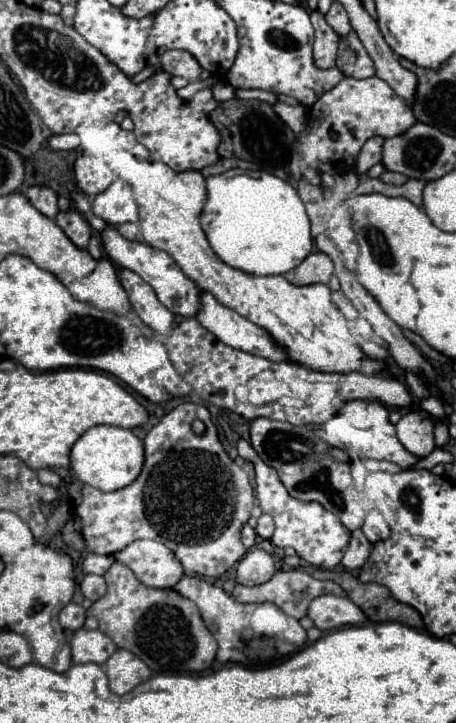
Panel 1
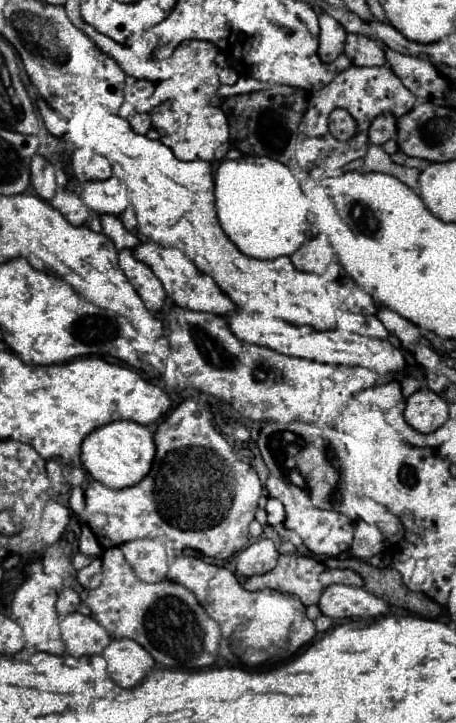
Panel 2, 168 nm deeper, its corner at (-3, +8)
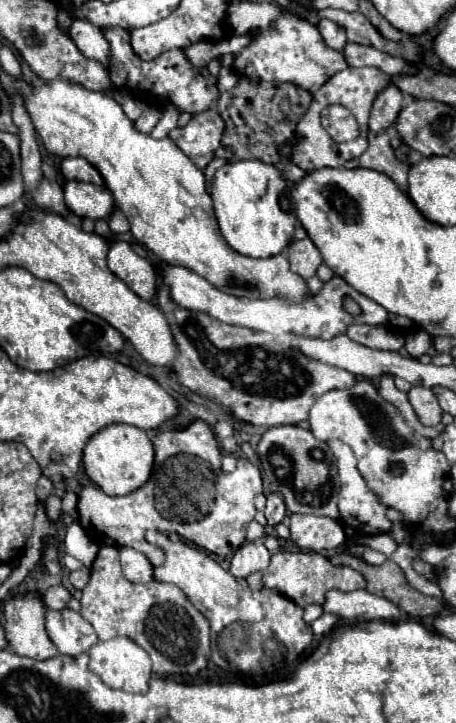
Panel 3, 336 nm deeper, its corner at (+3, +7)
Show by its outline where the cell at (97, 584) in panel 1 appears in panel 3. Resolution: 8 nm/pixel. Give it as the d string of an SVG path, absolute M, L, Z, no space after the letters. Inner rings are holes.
M82 567L82 569L70 573L70 583L72 583L76 589L84 589L84 585L88 583L88 577L90 577L90 571L88 571L86 567Z

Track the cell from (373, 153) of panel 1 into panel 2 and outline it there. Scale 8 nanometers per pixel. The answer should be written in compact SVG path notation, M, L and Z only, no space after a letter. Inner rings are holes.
M382 114L378 118L372 120L370 130L368 130L368 138L372 144L386 144L388 140L392 140L396 134L396 118L390 114Z

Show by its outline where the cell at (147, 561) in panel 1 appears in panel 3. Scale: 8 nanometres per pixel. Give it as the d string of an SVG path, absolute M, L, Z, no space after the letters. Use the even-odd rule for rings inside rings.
M122 547L120 563L122 563L122 573L128 581L132 581L132 583L150 583L152 581L152 565L140 551Z

